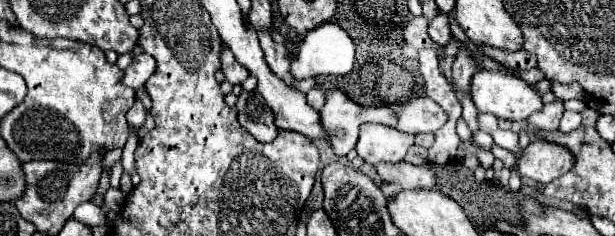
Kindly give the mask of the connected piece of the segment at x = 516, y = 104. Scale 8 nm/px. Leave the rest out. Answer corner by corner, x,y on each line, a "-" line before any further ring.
480,69
472,75
470,97
472,97
478,111
492,113
500,119
510,119
510,121
524,121
534,111
540,111
540,107
542,107
542,99
522,79
516,79
510,73
490,71
490,69

